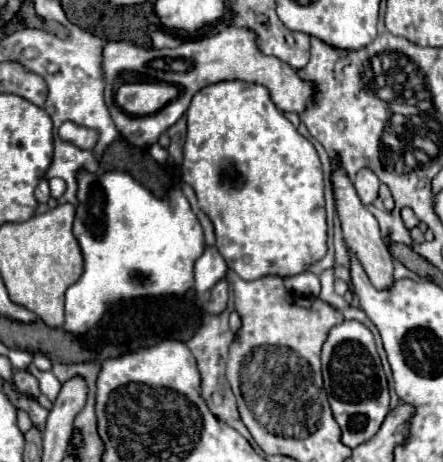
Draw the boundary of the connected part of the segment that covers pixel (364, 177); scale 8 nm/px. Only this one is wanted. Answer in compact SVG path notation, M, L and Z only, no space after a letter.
M361 168L361 170L355 174L355 180L353 180L355 192L357 192L357 196L361 198L363 204L375 202L377 192L379 192L379 184L381 184L379 178L377 178L375 172L371 172L369 168Z

